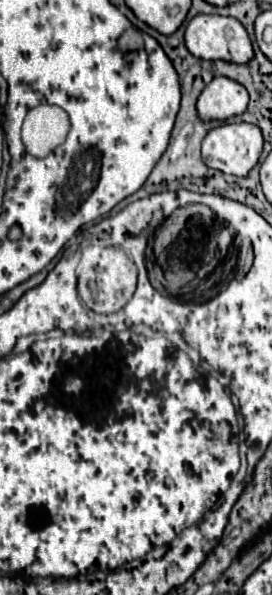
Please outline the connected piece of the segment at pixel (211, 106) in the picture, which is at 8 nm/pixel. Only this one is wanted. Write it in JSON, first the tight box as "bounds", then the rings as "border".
{"bounds":[198,77,248,121],"border":[[[214,77],[198,97],[198,115],[210,121],[224,121],[234,115],[242,115],[248,101],[248,91],[240,83],[228,77]]]}

